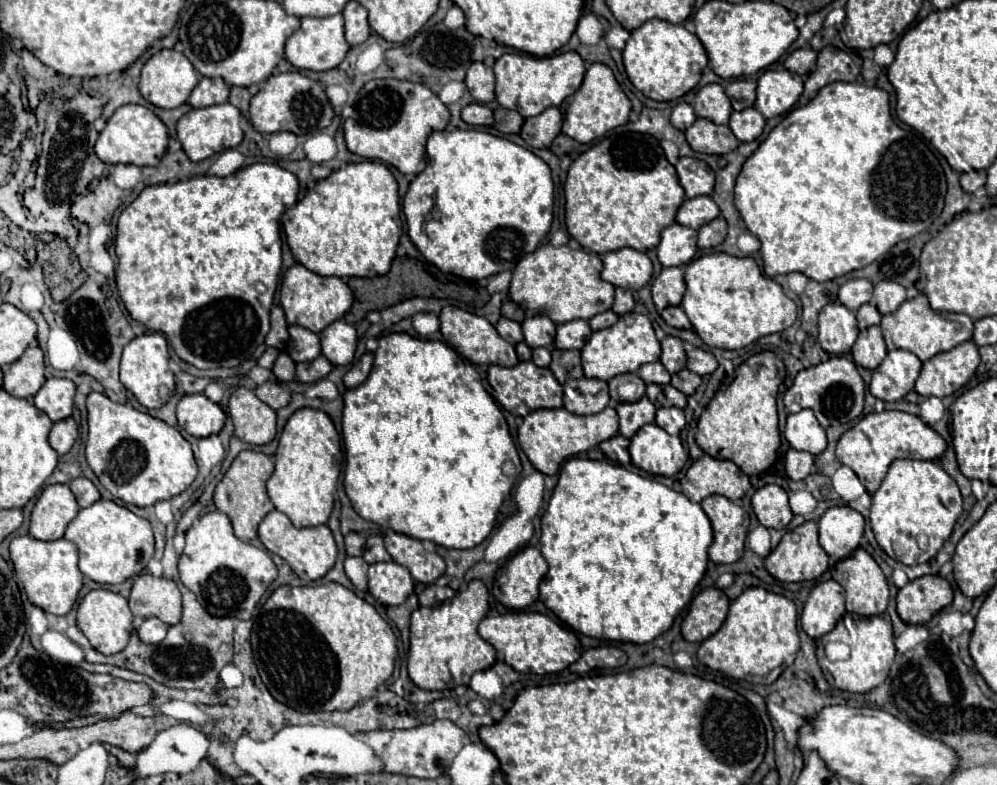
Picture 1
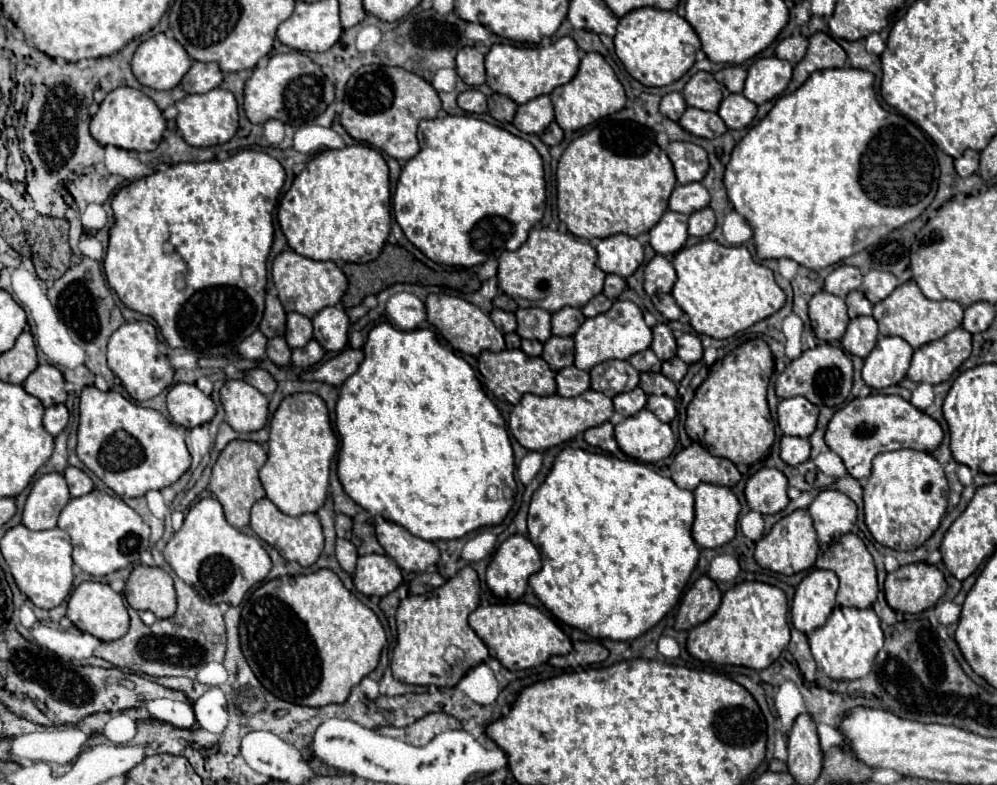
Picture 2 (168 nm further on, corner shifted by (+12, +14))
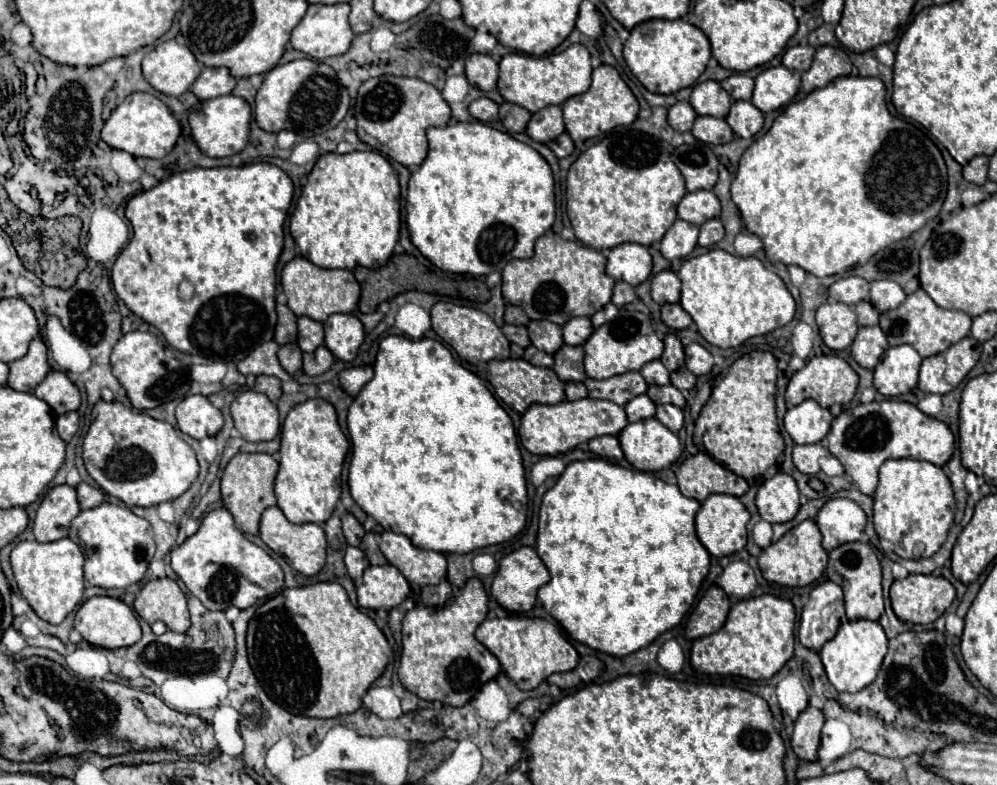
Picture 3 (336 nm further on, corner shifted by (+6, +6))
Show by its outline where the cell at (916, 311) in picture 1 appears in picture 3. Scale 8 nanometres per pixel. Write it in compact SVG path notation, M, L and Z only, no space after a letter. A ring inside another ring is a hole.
M919 288L917 292L909 294L907 300L899 308L887 310L881 314L881 330L885 332L889 346L909 344L919 352L919 356L927 358L927 356L945 352L949 346L953 346L955 342L965 338L971 332L971 318L959 310L939 308L927 296L927 292L923 292L923 288Z

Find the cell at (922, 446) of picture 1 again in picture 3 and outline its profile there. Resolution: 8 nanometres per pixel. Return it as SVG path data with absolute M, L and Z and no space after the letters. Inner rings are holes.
M881 400L843 410L831 424L827 434L827 448L843 464L851 486L871 496L877 488L879 466L885 460L913 458L943 466L953 454L955 438L947 424L923 414L917 406L903 400Z

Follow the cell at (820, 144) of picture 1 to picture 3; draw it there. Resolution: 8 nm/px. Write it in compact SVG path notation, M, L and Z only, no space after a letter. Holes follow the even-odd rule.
M843 76L833 82L829 82L825 88L813 90L807 98L801 102L789 104L773 122L769 132L761 138L757 138L743 154L739 162L737 176L731 184L731 196L737 208L741 210L741 218L745 222L745 228L759 236L763 240L765 254L771 262L783 262L783 264L795 264L801 266L805 272L813 276L831 276L831 274L843 274L855 266L865 264L873 254L887 248L889 244L903 240L925 226L927 220L935 218L943 206L947 194L947 166L943 162L943 156L931 136L925 132L925 128L917 122L907 122L903 118L897 118L889 114L885 104L885 84L879 78L863 78L863 76Z

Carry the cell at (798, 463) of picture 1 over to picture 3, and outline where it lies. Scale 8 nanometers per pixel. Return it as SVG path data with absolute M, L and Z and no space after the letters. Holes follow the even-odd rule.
M809 444L809 446L795 446L793 448L793 464L803 474L817 474L819 458L829 456L829 450L821 444Z

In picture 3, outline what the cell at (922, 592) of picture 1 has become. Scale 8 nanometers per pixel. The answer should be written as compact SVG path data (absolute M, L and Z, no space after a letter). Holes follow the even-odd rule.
M909 574L891 586L891 604L899 620L911 624L935 622L955 600L955 588L943 576Z

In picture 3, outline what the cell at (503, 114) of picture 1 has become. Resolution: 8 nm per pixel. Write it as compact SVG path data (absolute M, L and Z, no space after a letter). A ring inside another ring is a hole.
M503 102L499 106L499 116L501 116L503 126L509 132L525 132L527 122L531 118L531 112L525 110L523 106L517 106L517 104L511 104L511 102Z

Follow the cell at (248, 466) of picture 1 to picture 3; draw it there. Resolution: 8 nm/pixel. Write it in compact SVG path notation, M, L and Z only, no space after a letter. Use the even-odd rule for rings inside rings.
M237 454L229 460L221 476L221 496L225 508L233 514L235 524L245 534L259 532L259 518L265 508L275 506L277 498L273 494L273 482L277 476L277 460L269 454Z

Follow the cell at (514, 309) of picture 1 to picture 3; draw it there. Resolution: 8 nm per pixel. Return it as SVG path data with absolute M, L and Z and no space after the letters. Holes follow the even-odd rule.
M507 306L505 308L505 322L507 324L515 324L515 326L527 326L531 320L529 316L519 308L519 306Z

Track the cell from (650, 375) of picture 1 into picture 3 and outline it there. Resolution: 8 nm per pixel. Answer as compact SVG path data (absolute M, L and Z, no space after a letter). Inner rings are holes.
M653 360L653 362L645 364L641 368L641 376L647 380L647 384L659 384L659 386L669 384L669 372L659 360Z

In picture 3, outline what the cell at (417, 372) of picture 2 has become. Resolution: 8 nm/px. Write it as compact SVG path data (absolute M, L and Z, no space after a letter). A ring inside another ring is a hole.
M387 336L381 340L377 360L373 364L375 376L371 382L363 386L363 390L355 396L353 404L349 406L347 414L347 426L349 426L349 436L353 444L353 456L351 456L351 466L349 466L349 488L353 500L369 514L373 516L385 530L393 530L399 534L405 534L417 548L425 550L435 550L435 552L453 552L453 554L467 554L477 548L485 548L491 544L501 544L517 536L527 522L527 484L525 484L525 468L519 452L519 442L517 434L513 428L513 420L509 414L501 408L501 404L493 398L485 382L475 376L473 372L465 370L449 352L445 344L433 338L419 338L411 340L407 336Z

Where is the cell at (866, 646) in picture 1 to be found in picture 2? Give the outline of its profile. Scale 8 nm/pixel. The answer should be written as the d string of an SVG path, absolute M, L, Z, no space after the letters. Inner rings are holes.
M837 606L831 616L827 618L825 626L817 628L811 636L809 636L809 644L811 644L811 652L813 658L817 662L817 668L823 670L829 678L833 680L857 680L863 678L871 672L873 660L877 656L877 652L884 645L884 633L881 630L881 620L879 616L873 612L873 608L847 608L847 616L845 612Z

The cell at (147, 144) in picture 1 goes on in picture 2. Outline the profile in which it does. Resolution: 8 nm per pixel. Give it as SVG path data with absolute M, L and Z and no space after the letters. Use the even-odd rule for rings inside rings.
M115 88L105 96L99 112L91 118L89 132L101 146L117 146L123 150L151 152L157 148L165 130L165 120L155 102L135 88Z

